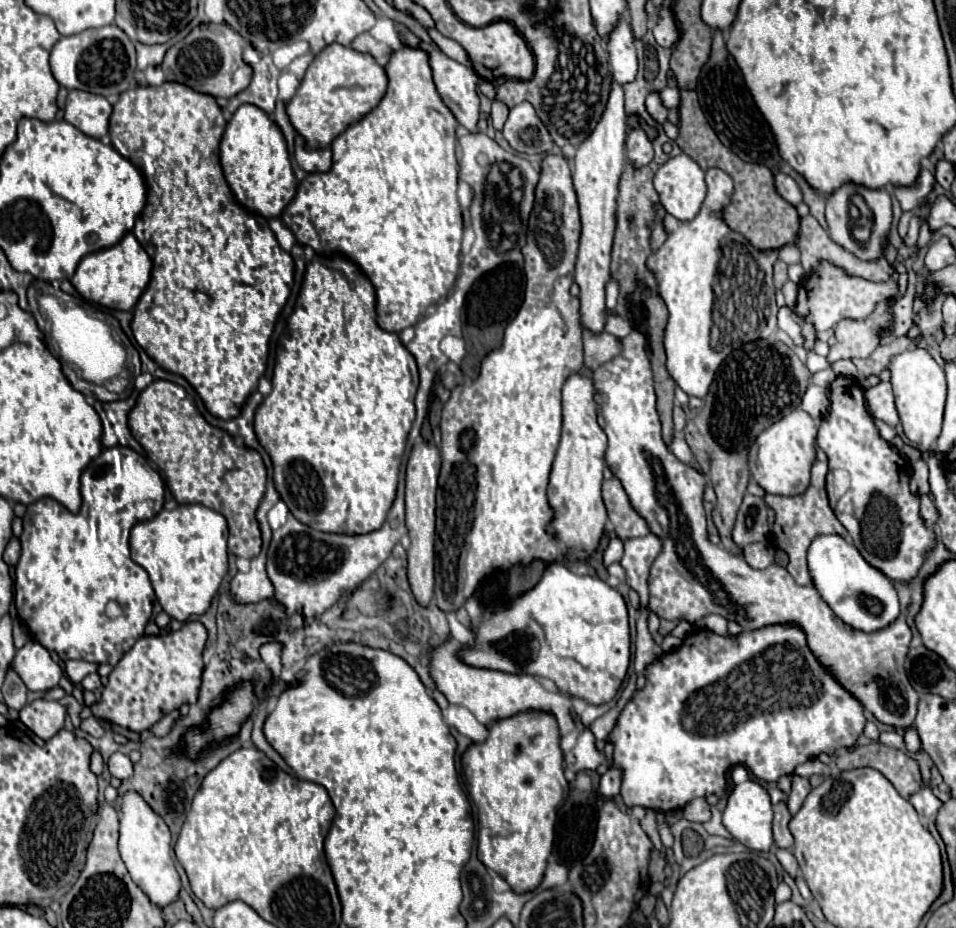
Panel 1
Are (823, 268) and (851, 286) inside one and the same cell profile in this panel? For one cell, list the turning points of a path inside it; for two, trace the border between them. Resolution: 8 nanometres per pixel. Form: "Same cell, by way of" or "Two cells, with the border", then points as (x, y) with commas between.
Same cell, by way of (837, 278)

